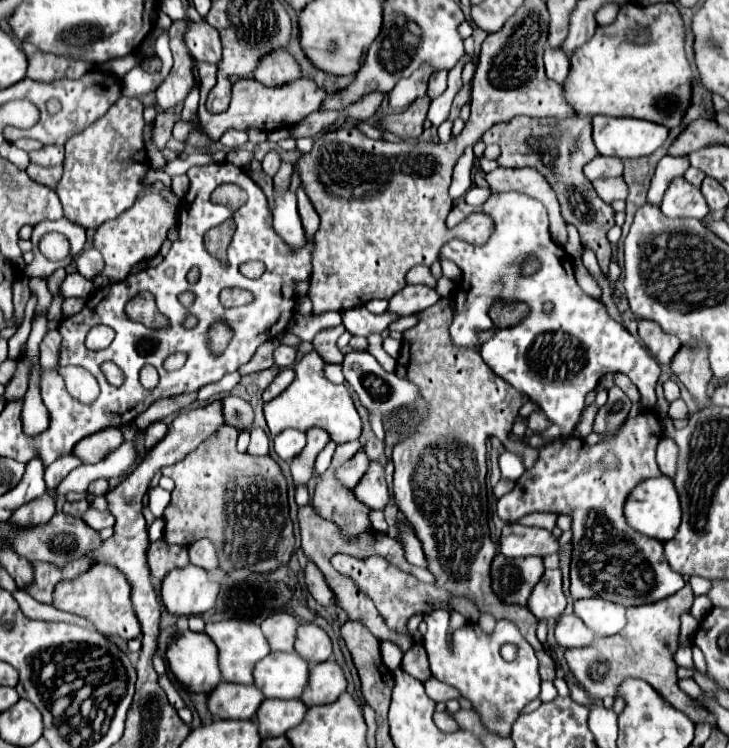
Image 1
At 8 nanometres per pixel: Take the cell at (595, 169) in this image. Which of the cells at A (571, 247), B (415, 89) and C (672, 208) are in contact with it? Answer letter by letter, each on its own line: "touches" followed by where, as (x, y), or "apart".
A: apart
B: apart
C: apart

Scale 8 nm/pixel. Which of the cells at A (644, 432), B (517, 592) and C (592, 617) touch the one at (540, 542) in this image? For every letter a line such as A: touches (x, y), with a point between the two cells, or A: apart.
A: touches (511, 522)
B: touches (519, 557)
C: apart

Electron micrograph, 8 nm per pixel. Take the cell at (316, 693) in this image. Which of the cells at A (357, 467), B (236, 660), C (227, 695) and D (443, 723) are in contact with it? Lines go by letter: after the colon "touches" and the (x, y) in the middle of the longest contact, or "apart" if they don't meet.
A: apart
B: apart
C: apart
D: apart

